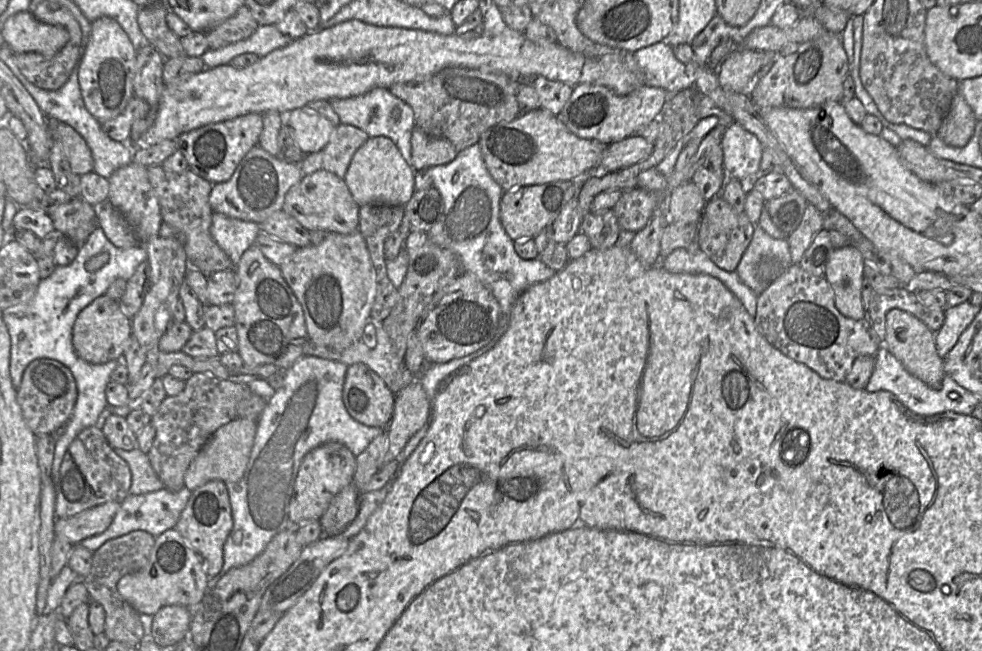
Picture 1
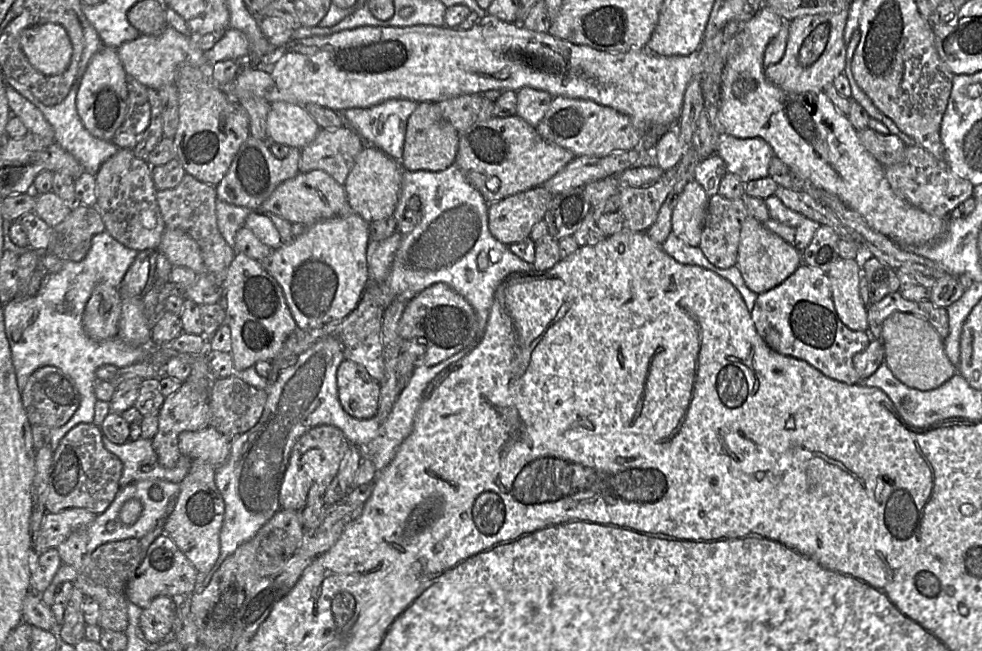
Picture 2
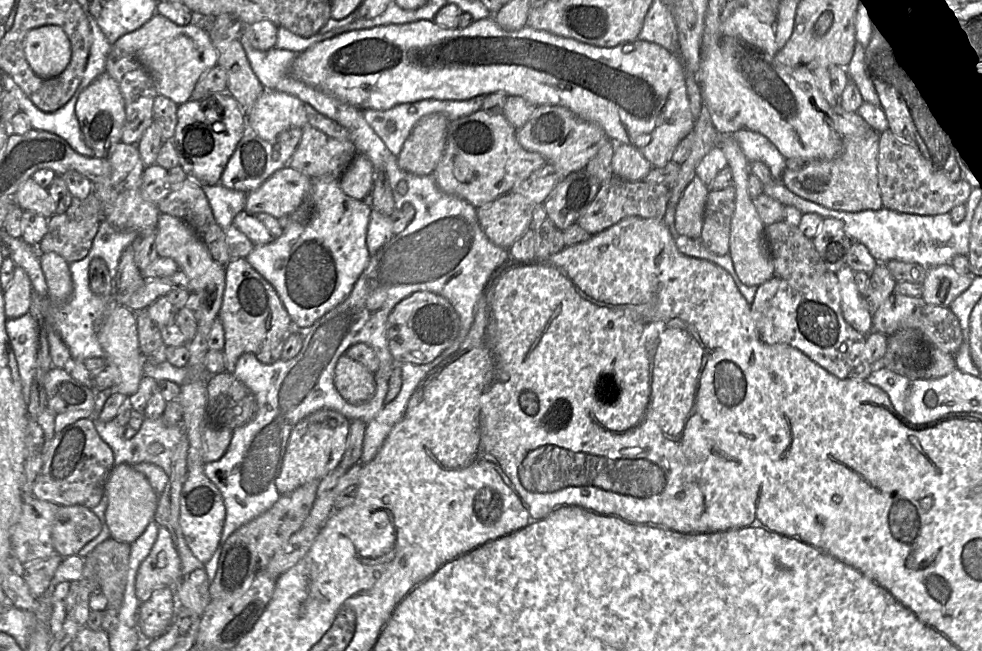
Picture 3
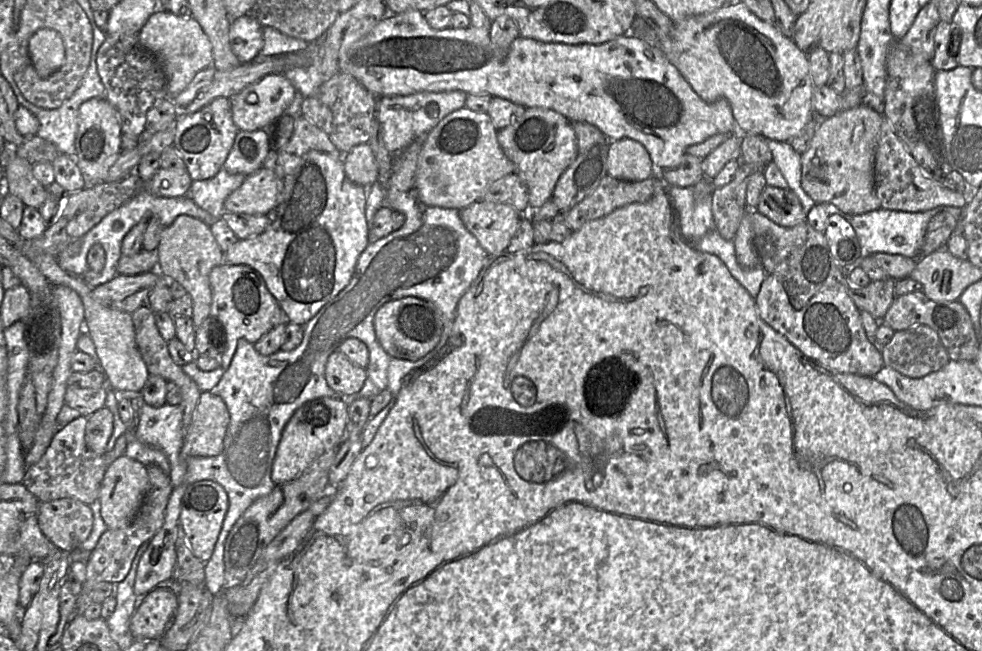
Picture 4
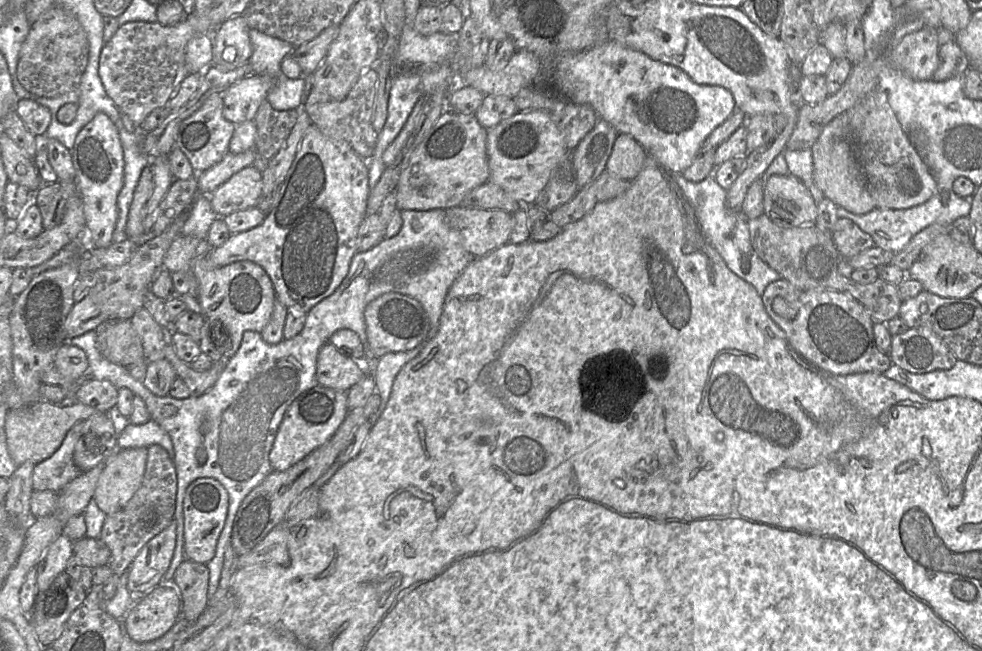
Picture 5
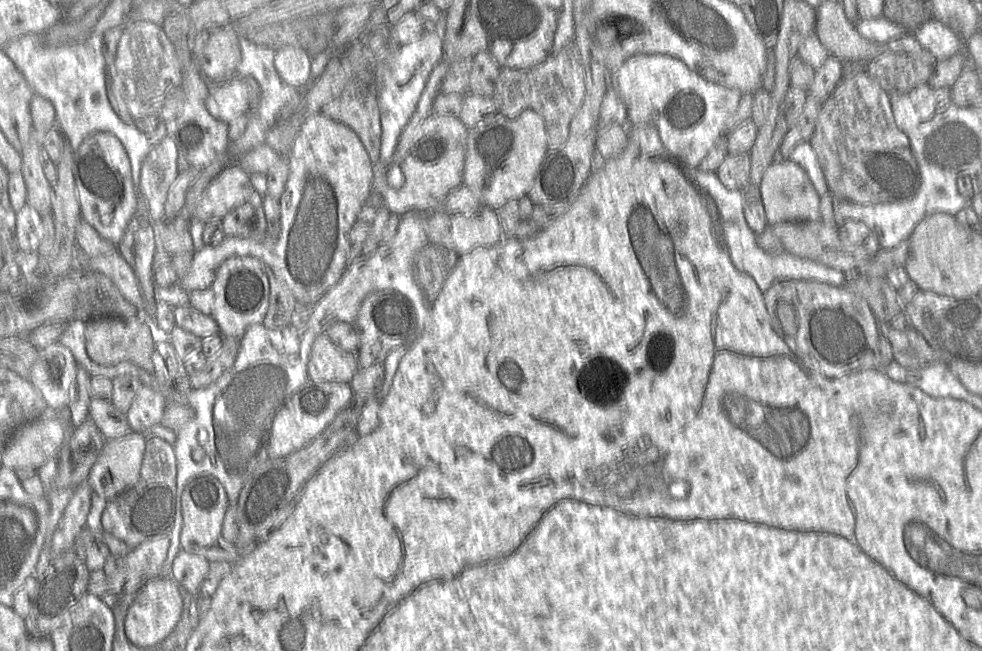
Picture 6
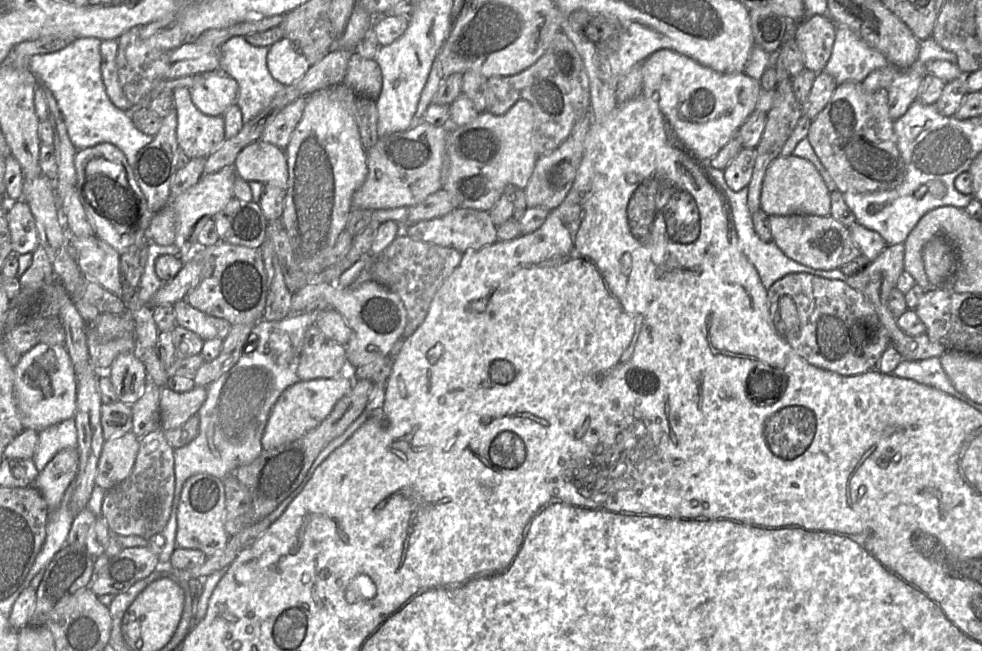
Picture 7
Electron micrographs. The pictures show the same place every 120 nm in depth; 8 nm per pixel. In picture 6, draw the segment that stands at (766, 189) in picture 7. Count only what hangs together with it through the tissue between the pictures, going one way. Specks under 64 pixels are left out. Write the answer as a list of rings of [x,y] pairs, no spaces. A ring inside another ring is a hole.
[[[789,159],[772,162],[767,167],[760,183],[760,193],[768,225],[821,219],[820,196],[807,172],[799,164]]]

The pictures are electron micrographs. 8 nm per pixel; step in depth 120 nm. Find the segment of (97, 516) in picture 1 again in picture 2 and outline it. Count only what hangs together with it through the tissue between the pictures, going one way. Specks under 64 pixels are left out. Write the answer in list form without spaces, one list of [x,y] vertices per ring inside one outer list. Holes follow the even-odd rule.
[[[69,508],[43,517],[40,529],[32,533],[32,550],[41,555],[63,542],[73,531],[86,528],[96,518],[96,514],[85,508]]]

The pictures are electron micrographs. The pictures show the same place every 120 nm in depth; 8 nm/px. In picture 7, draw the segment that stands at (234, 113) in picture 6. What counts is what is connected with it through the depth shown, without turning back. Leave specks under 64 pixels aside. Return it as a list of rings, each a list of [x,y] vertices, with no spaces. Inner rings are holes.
[[[218,70],[194,76],[197,79],[190,88],[191,99],[202,113],[223,116],[236,103],[238,83],[230,75]]]

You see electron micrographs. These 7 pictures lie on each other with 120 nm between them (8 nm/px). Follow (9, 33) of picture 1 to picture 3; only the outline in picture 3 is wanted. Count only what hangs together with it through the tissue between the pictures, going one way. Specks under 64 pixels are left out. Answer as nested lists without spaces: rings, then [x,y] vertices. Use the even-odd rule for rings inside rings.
[[[45,25],[30,30],[24,40],[24,52],[32,71],[43,79],[59,76],[71,60],[71,44],[64,30]]]

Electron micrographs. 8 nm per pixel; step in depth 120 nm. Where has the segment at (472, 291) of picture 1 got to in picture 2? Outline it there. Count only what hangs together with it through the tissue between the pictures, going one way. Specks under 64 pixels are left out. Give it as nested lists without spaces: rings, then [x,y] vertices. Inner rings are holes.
[[[436,283],[407,302],[399,321],[398,334],[401,338],[402,351],[410,356],[415,367],[434,366],[462,350],[475,347],[480,341],[479,338],[476,340],[478,325],[477,314],[470,303],[447,284]]]

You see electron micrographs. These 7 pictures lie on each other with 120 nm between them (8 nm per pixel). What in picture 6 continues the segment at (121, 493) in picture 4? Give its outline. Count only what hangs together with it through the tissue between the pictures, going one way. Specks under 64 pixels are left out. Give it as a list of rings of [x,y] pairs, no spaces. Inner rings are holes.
[[[129,431],[123,436],[107,440],[87,478],[87,482],[93,492],[105,500],[110,500],[133,486],[140,477],[145,446],[145,436],[133,431]]]

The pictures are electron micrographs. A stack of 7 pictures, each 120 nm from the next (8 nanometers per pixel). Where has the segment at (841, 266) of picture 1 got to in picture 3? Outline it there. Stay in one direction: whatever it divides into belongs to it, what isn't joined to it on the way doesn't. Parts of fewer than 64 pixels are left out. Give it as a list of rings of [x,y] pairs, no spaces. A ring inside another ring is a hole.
[[[846,265],[835,274],[839,280],[844,320],[859,333],[868,335],[873,330],[873,315],[858,291],[854,280],[855,272]]]

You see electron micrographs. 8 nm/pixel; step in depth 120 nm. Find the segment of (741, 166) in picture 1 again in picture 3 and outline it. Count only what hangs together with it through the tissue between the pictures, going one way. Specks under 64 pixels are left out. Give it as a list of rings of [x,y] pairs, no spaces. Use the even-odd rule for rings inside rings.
[[[741,129],[732,136],[749,163],[763,162],[768,166],[772,176],[780,180],[787,168],[786,158],[767,137],[748,129]]]

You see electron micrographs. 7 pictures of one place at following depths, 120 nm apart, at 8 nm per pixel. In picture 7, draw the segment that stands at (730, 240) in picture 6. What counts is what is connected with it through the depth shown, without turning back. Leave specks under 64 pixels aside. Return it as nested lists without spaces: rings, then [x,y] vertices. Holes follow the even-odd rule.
[[[700,162],[706,174],[714,181],[714,183],[719,186],[726,194],[733,220],[738,236],[738,246],[741,252],[748,258],[748,260],[756,268],[763,286],[768,290],[777,280],[783,278],[784,276],[791,273],[805,272],[819,277],[823,277],[829,280],[841,280],[845,281],[847,276],[843,274],[841,269],[833,270],[819,270],[814,269],[805,265],[802,265],[789,257],[787,257],[780,248],[774,243],[764,242],[760,239],[754,230],[754,225],[752,221],[752,214],[748,207],[748,187],[741,189],[740,191],[734,191],[730,189],[724,179],[723,170],[715,169],[706,164],[706,162]]]

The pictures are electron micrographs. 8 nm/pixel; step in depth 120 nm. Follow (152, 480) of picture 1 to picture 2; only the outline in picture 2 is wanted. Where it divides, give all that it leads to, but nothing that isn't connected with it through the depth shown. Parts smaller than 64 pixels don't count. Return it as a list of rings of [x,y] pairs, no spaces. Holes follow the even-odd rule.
[[[102,435],[102,442],[104,447],[116,455],[123,465],[119,480],[120,487],[153,479],[179,484],[191,465],[187,457],[180,455],[177,464],[173,468],[161,466],[150,439],[140,437],[124,444],[115,444]]]

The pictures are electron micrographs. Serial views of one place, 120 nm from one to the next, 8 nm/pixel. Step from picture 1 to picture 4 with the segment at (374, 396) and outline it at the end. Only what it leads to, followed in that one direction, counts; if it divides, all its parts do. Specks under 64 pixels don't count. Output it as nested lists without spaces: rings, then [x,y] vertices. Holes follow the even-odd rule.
[[[335,350],[326,361],[324,376],[335,392],[350,395],[362,389],[367,379],[367,371],[350,361],[341,351]]]

